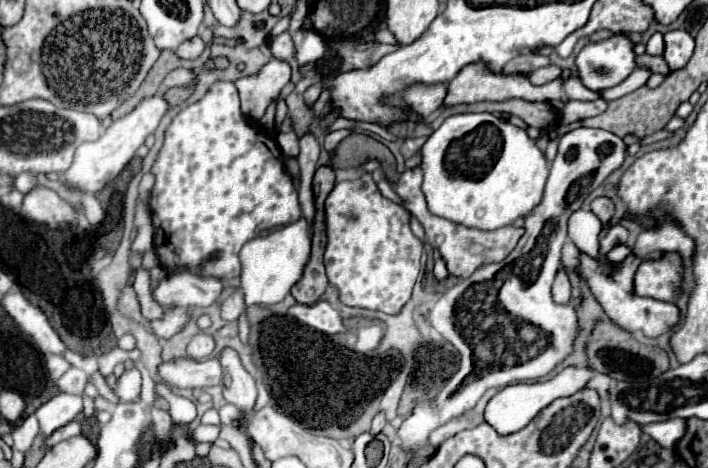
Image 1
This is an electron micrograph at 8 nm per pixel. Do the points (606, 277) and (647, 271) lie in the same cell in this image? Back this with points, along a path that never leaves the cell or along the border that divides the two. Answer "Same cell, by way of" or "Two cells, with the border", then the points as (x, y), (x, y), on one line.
Two cells, with the border (641, 259), (641, 264), (638, 266), (638, 269), (635, 271), (633, 277), (634, 292), (641, 297), (655, 298), (664, 302), (675, 303)

